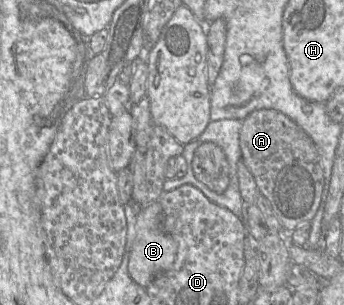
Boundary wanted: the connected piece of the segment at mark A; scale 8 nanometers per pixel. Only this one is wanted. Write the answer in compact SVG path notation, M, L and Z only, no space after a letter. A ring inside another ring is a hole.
M259 109L243 121L239 134L242 160L254 176L259 193L270 202L283 232L311 222L321 204L324 171L311 137L293 120L274 109Z

